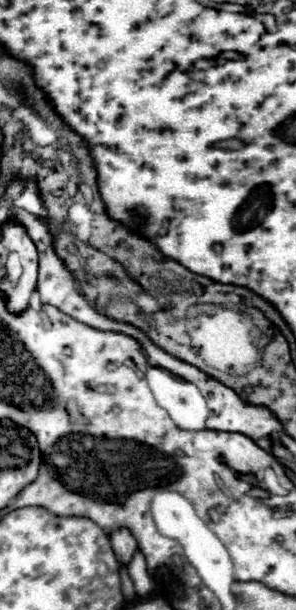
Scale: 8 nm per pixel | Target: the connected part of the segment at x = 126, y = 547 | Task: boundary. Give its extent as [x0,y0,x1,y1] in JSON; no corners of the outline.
[109,528,137,566]

